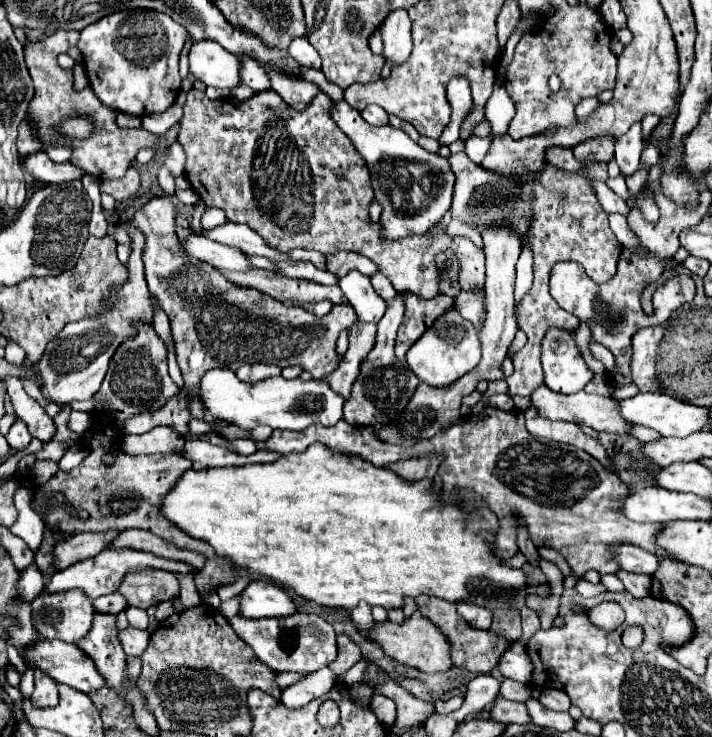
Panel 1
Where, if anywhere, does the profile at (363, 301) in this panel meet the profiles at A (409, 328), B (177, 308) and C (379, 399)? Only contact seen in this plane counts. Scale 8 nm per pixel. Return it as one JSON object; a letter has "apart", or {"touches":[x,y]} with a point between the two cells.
{"A":"apart","B":{"touches":[354,310]},"C":{"touches":[383,314]}}

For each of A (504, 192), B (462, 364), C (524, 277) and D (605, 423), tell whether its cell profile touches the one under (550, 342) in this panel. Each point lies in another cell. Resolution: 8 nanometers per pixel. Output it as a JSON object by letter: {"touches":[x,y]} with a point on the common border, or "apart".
{"A":{"touches":[541,347]},"B":"apart","C":"apart","D":{"touches":[561,392]}}

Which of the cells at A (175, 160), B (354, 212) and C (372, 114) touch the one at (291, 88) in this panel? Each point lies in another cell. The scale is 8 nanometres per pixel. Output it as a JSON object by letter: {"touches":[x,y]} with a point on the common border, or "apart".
{"A":"apart","B":{"touches":[290,106]},"C":"apart"}

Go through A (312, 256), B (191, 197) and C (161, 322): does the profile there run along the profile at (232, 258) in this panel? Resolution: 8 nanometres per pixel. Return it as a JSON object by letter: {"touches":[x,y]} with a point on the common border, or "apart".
{"A":"apart","B":"apart","C":"apart"}

